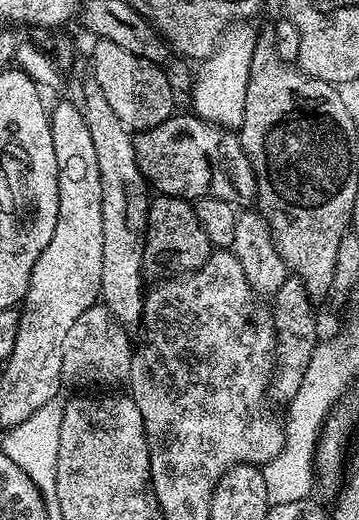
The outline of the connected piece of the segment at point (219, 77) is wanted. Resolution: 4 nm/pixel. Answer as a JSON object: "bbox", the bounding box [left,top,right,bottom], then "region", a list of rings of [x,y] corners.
{"bbox":[190,22,257,129],"region":[[[251,22],[233,23],[216,43],[207,59],[195,68],[190,98],[191,110],[207,123],[239,129],[246,113],[246,85],[250,81],[250,61],[254,57],[257,28]]]}

